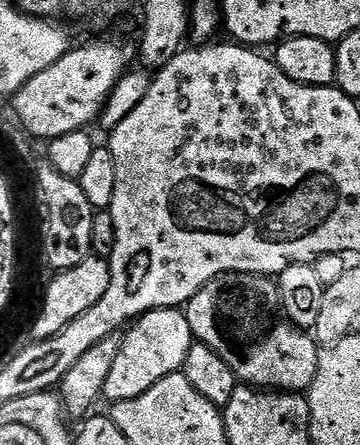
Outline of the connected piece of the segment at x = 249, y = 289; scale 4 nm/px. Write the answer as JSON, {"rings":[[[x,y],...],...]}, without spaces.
{"rings":[[[224,273],[213,277],[184,309],[190,329],[199,342],[211,339],[210,332],[219,325],[230,341],[238,341],[242,366],[237,366],[239,382],[266,385],[270,391],[306,391],[318,374],[320,346],[309,332],[290,322],[284,311],[278,282],[261,273]]]}

